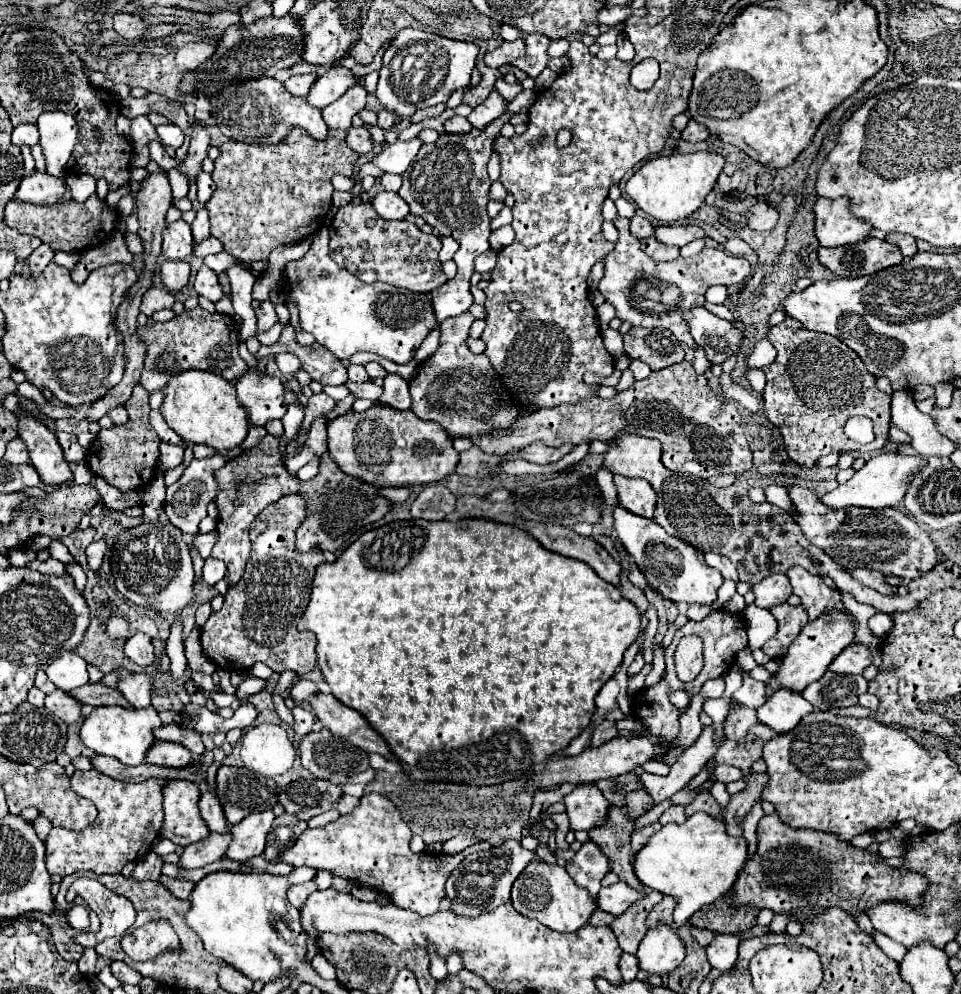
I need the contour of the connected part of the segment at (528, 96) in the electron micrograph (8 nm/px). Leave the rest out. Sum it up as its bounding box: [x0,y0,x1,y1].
[507,78,537,114]

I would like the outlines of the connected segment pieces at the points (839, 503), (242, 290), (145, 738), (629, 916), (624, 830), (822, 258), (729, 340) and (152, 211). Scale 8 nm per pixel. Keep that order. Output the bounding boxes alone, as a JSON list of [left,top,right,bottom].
[[821,452,923,508],[227,260,255,340],[81,706,161,766],[611,890,663,954],[589,804,645,890],[819,238,903,278],[685,308,745,364],[137,172,171,272]]

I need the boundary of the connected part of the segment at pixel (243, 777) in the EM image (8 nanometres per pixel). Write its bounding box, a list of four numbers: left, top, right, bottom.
[217,766,277,824]

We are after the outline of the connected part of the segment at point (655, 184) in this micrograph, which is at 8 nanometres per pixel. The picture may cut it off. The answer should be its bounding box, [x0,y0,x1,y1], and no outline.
[627,152,725,222]

